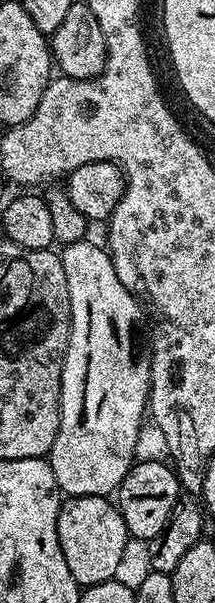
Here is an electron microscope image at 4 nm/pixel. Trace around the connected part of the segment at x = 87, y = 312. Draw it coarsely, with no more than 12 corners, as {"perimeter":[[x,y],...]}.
{"perimeter":[[104,246],[60,252],[71,305],[59,433],[66,496],[133,467],[149,377],[143,311]]}

